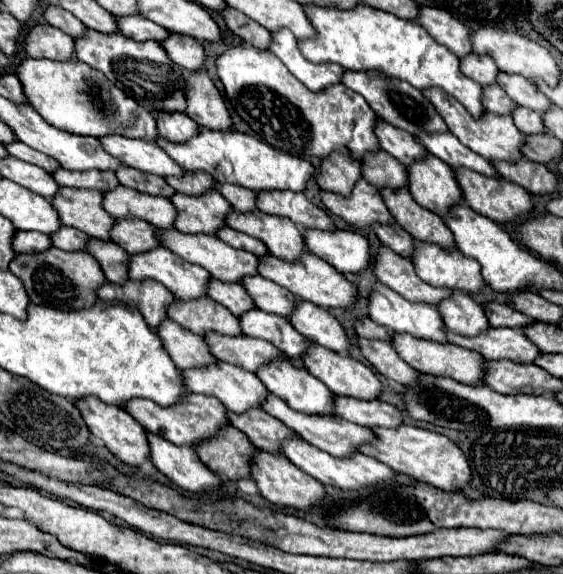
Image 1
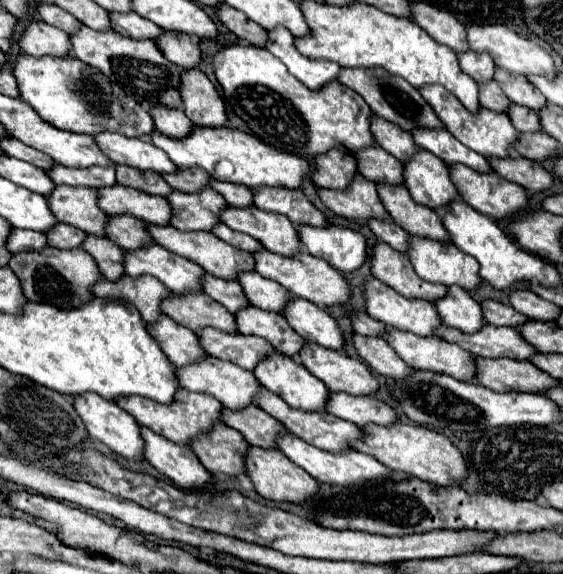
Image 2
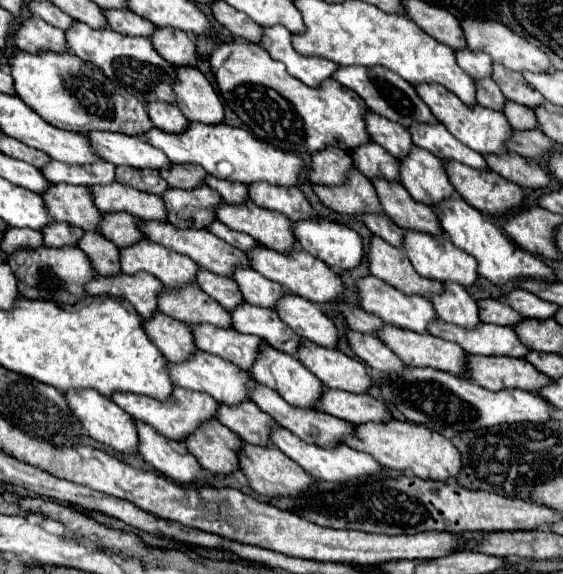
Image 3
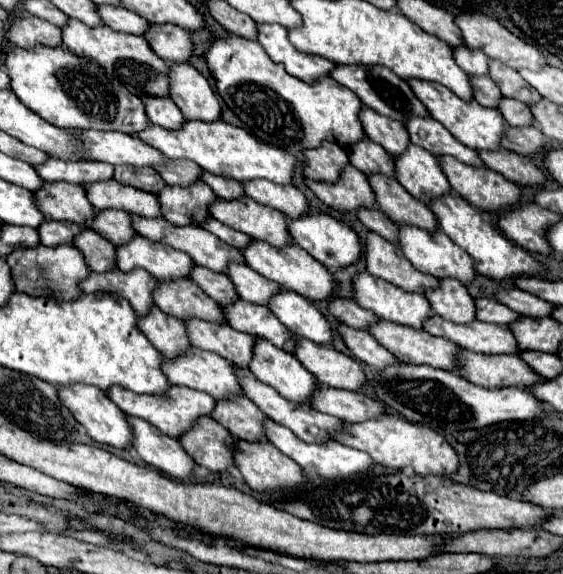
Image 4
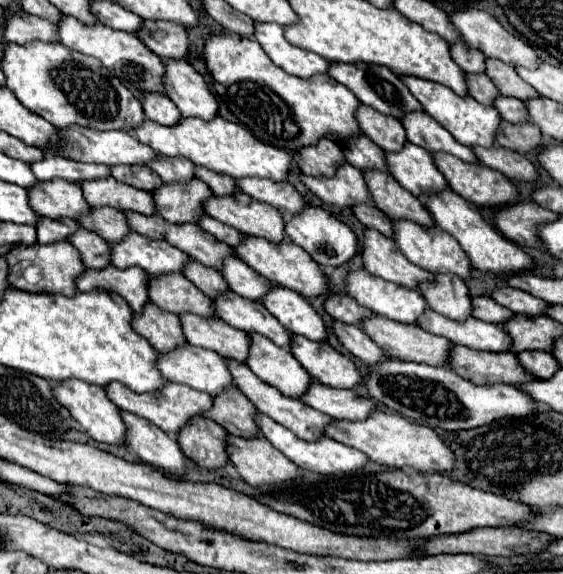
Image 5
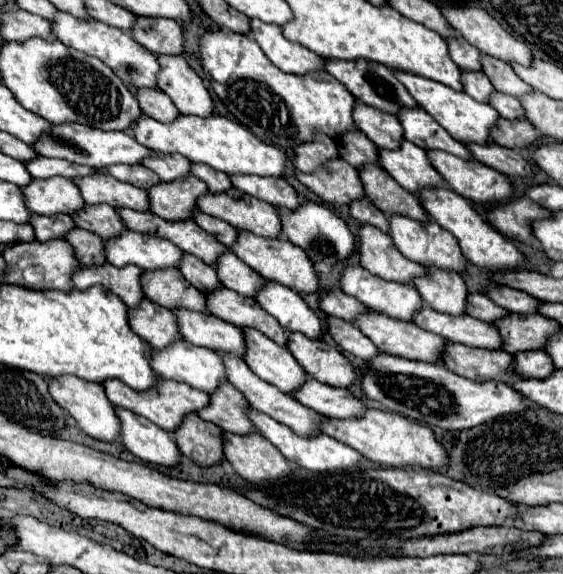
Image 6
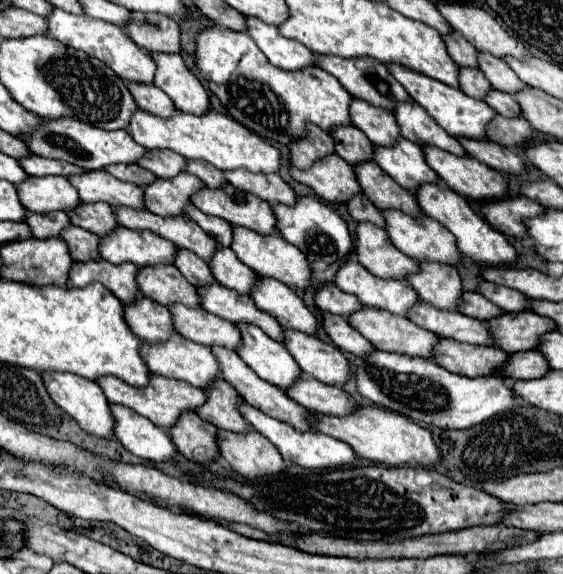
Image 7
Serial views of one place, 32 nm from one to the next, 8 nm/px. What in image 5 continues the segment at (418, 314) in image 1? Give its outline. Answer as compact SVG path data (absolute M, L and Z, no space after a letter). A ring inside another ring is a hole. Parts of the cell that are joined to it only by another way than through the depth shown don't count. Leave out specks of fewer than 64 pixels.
M366 270L350 272L346 284L350 296L356 298L360 306L394 322L418 326L418 316L428 310L428 304L418 290L400 288L398 284L390 284Z

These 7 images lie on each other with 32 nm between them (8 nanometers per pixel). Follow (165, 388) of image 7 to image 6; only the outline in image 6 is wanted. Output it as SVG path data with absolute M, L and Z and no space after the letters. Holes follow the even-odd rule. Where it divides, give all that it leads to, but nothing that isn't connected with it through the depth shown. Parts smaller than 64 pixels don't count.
M110 380L108 384L104 384L104 390L106 390L108 400L114 406L120 406L138 416L144 416L166 432L174 432L182 424L184 416L196 414L210 404L210 396L206 392L188 388L188 384L176 384L174 380L160 380L160 388L156 388L156 392L132 392L132 388L124 388L120 380Z

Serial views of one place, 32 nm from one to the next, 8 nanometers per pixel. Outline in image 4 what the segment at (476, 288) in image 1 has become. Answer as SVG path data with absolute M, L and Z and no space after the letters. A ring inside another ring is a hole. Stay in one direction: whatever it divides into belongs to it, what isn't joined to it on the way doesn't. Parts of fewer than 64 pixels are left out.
M400 226L400 248L416 270L420 270L422 274L432 274L438 280L454 278L462 284L468 284L476 276L472 256L468 256L460 246L456 246L440 230L438 232L426 232L426 230L420 230L420 228L414 228L414 226Z

